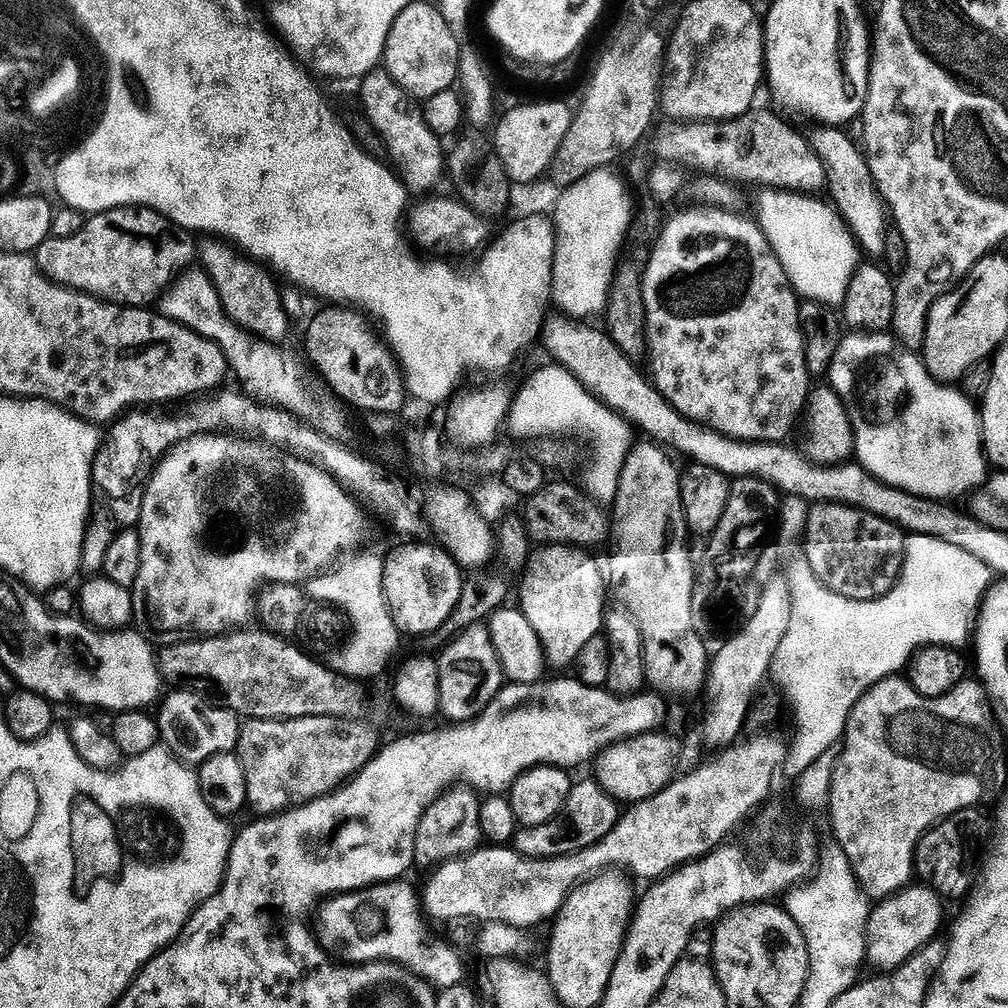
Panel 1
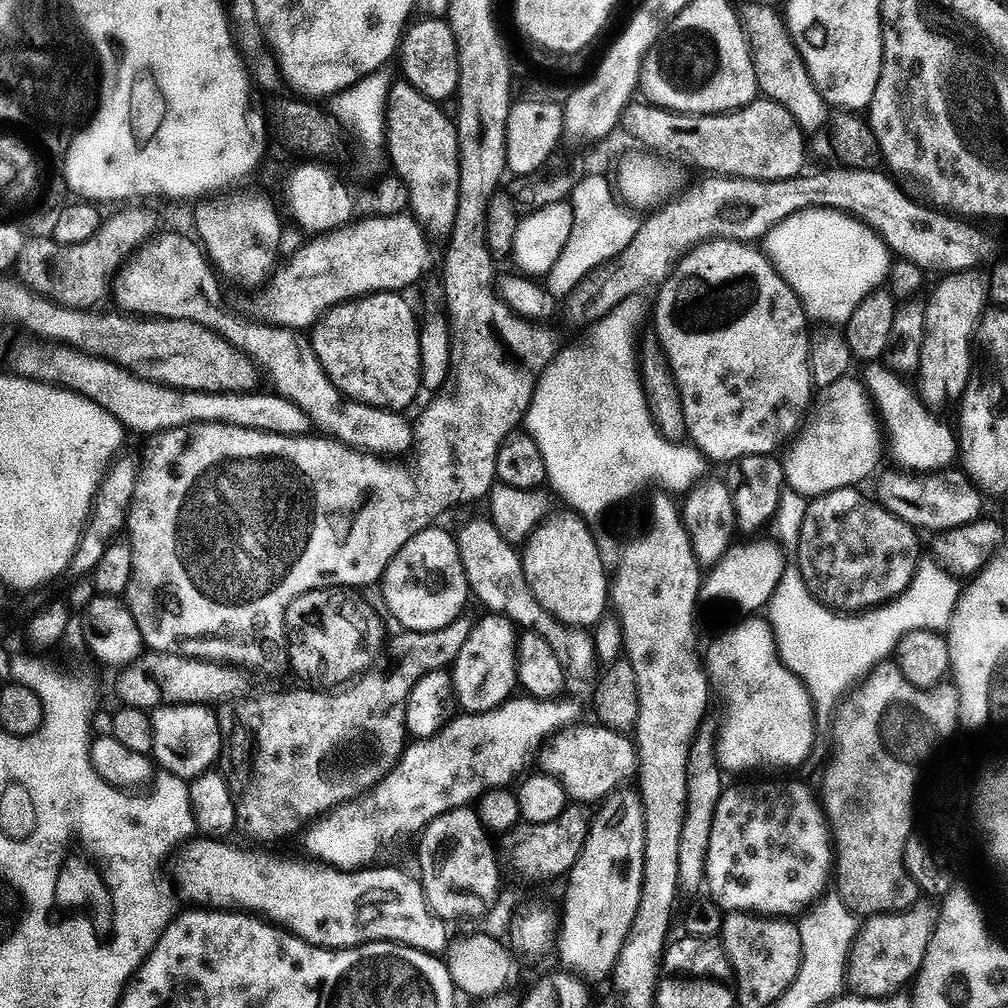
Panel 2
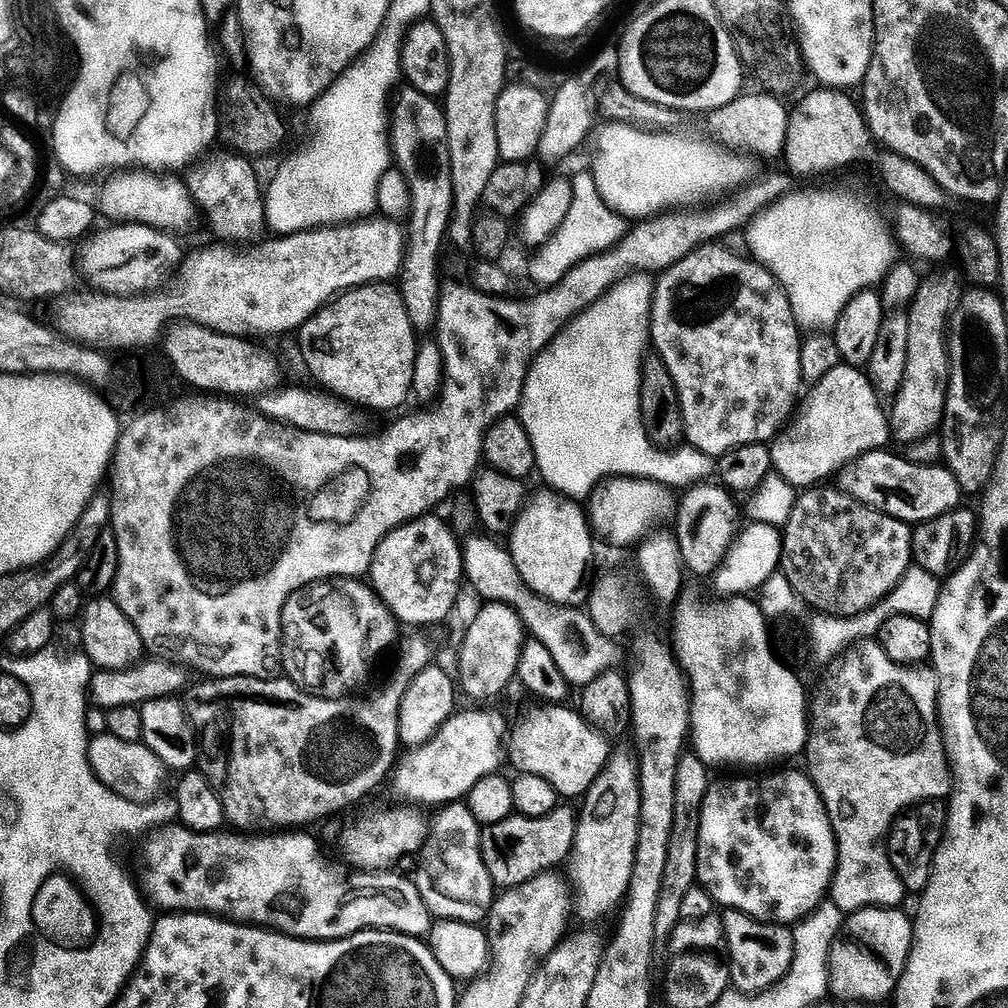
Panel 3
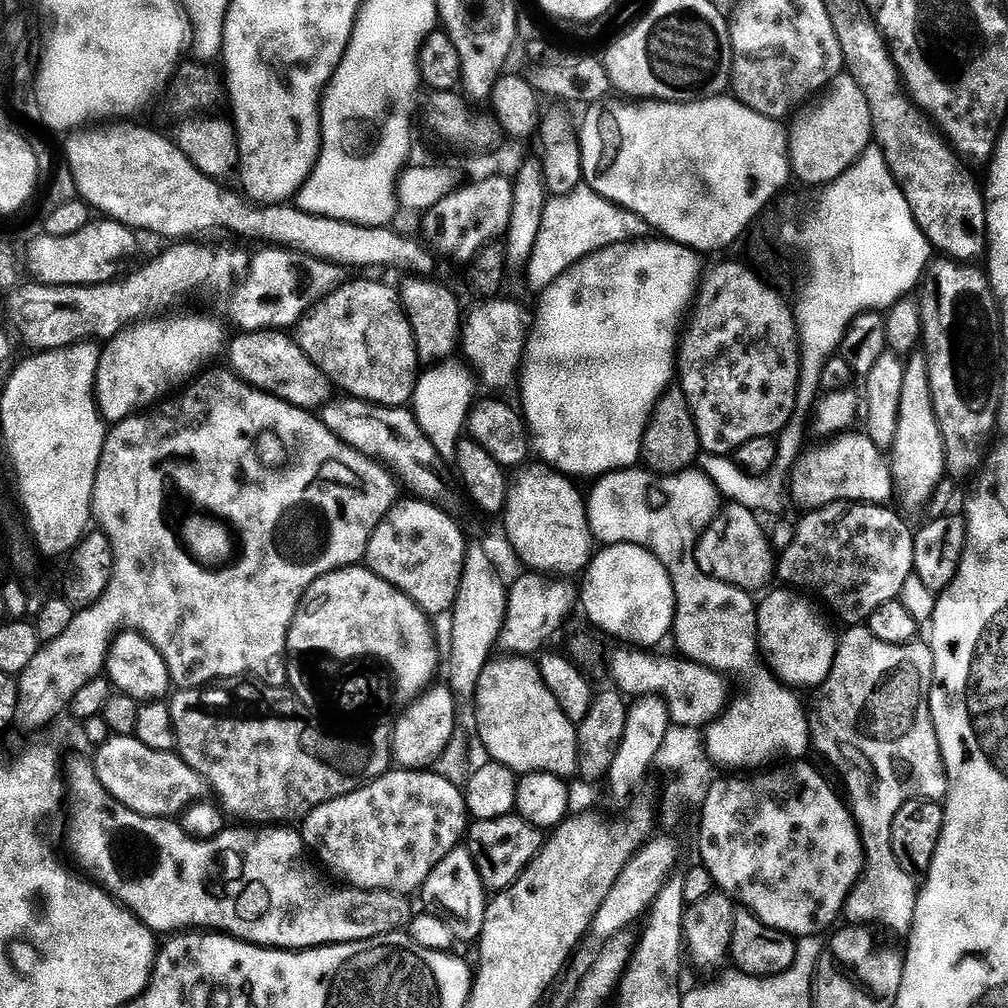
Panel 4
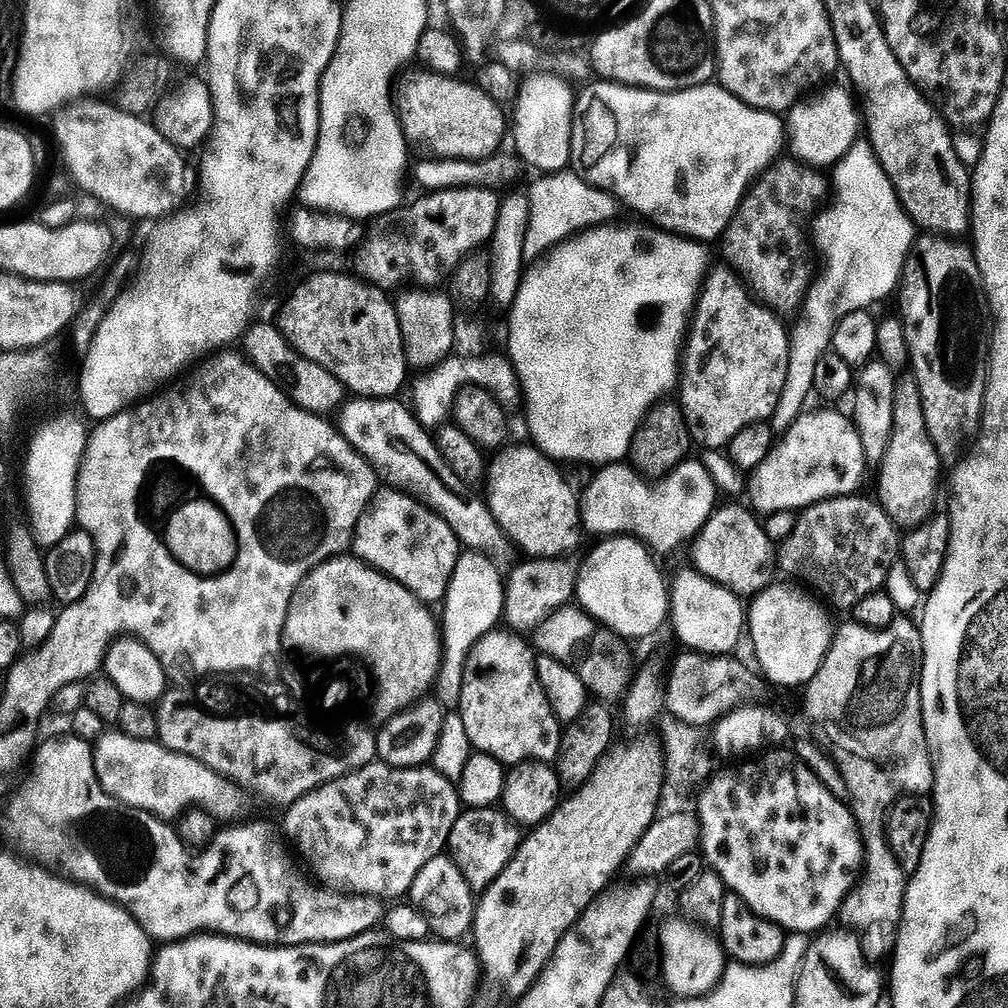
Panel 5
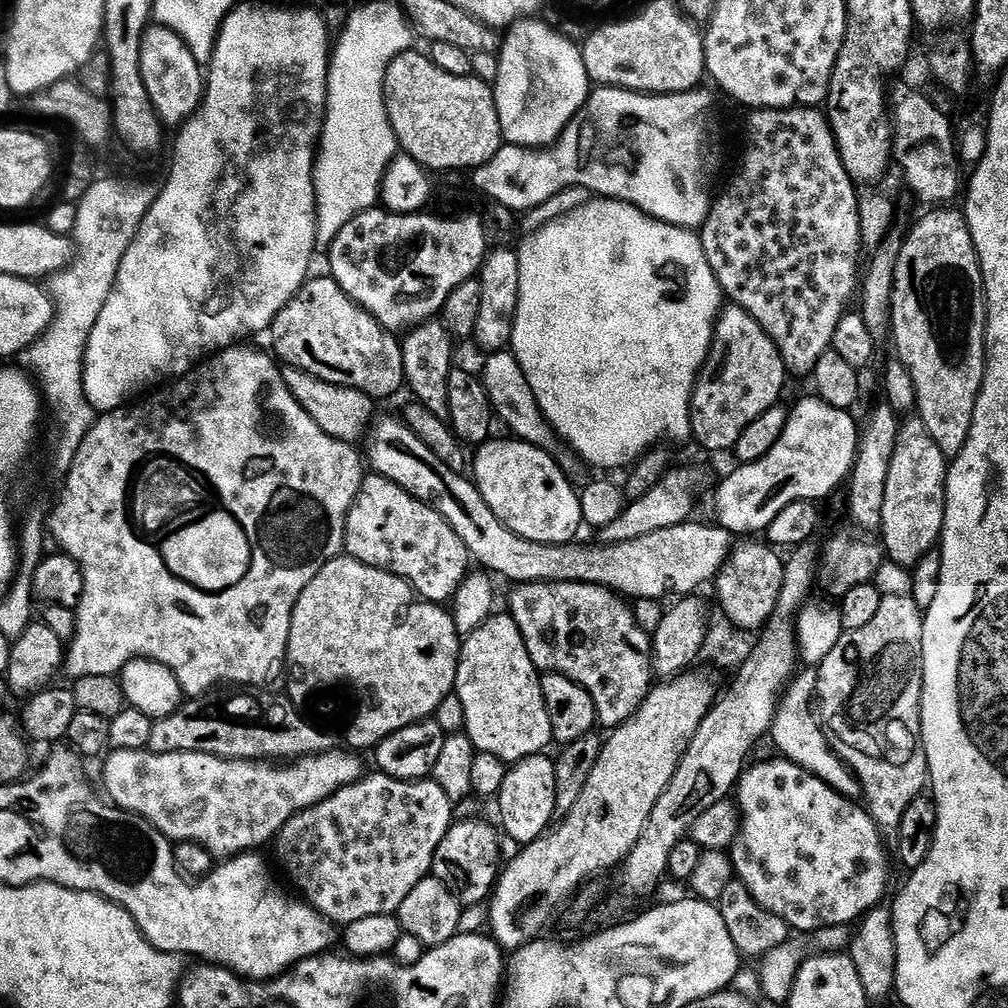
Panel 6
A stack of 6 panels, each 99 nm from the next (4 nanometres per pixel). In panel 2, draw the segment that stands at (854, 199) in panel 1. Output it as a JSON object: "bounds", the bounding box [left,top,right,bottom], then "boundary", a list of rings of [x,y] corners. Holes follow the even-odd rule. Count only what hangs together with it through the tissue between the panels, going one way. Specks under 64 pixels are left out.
{"bounds":[742,4,830,134],"boundary":[[[748,4],[742,8],[744,32],[748,36],[748,44],[752,48],[752,61],[756,75],[756,87],[767,99],[781,104],[794,118],[800,129],[806,134],[820,132],[829,127],[828,112],[830,105],[824,100],[808,70],[792,42],[781,16],[772,16],[768,8],[760,4]]]}

